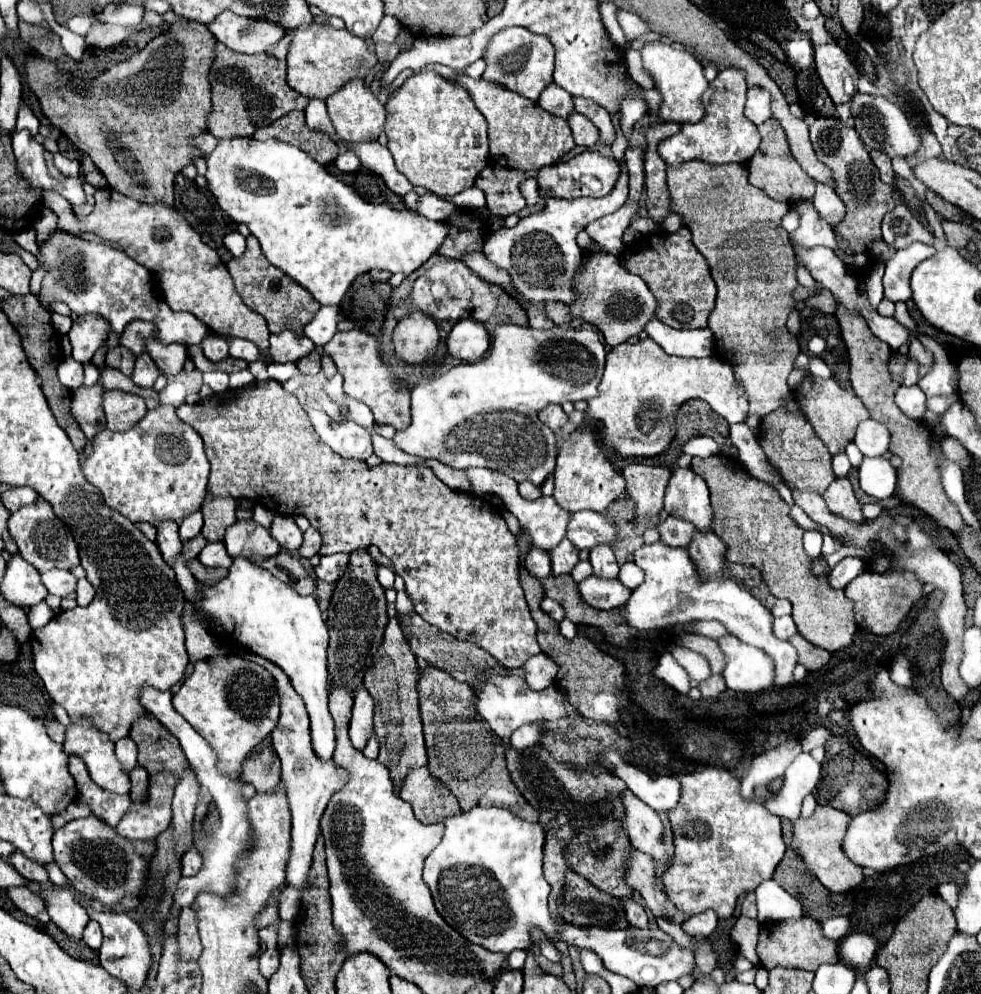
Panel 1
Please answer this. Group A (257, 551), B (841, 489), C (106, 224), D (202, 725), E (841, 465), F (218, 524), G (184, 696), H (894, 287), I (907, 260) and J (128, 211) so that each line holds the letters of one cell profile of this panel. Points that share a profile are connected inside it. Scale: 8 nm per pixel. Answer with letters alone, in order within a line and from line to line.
A
B
C J
D G
E
F
H I

